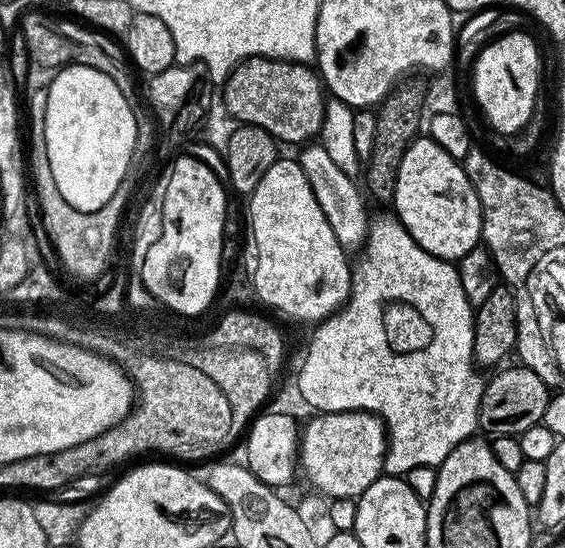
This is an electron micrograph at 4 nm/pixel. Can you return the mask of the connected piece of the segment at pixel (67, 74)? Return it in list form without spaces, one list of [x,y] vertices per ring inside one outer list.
[[[63,67],[50,83],[47,93],[46,113],[40,126],[40,132],[42,132],[40,139],[47,145],[48,165],[52,165],[52,181],[56,181],[56,189],[60,189],[60,197],[64,197],[64,201],[68,201],[68,205],[72,205],[76,211],[98,211],[104,205],[108,205],[108,201],[113,195],[119,194],[121,187],[118,186],[125,181],[126,174],[130,171],[130,163],[135,162],[134,147],[138,136],[138,115],[130,107],[133,107],[131,100],[126,99],[124,93],[120,93],[116,81],[112,81],[112,77],[108,77],[91,67]]]

